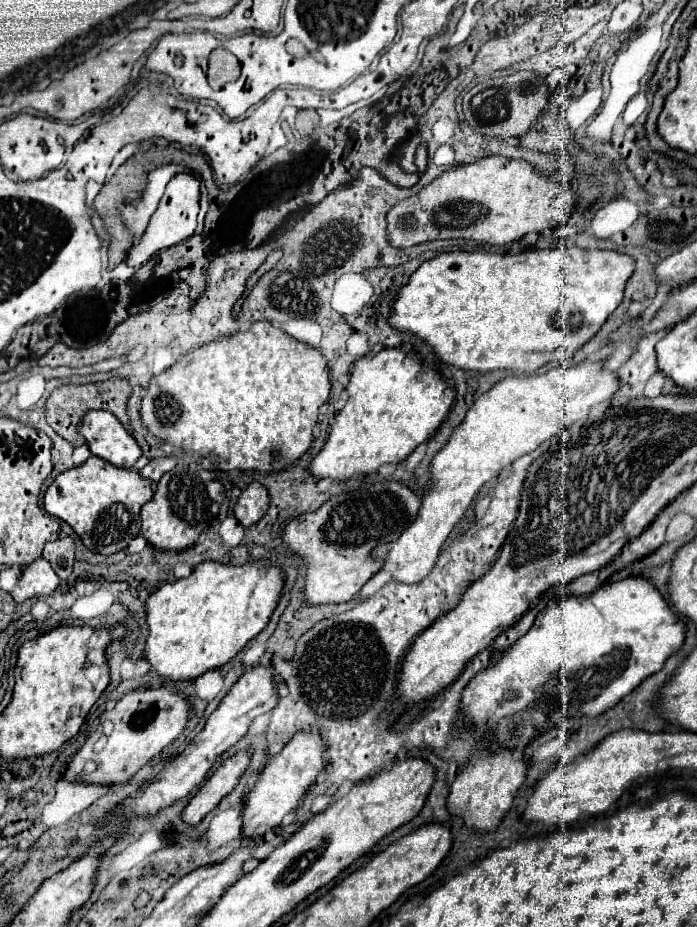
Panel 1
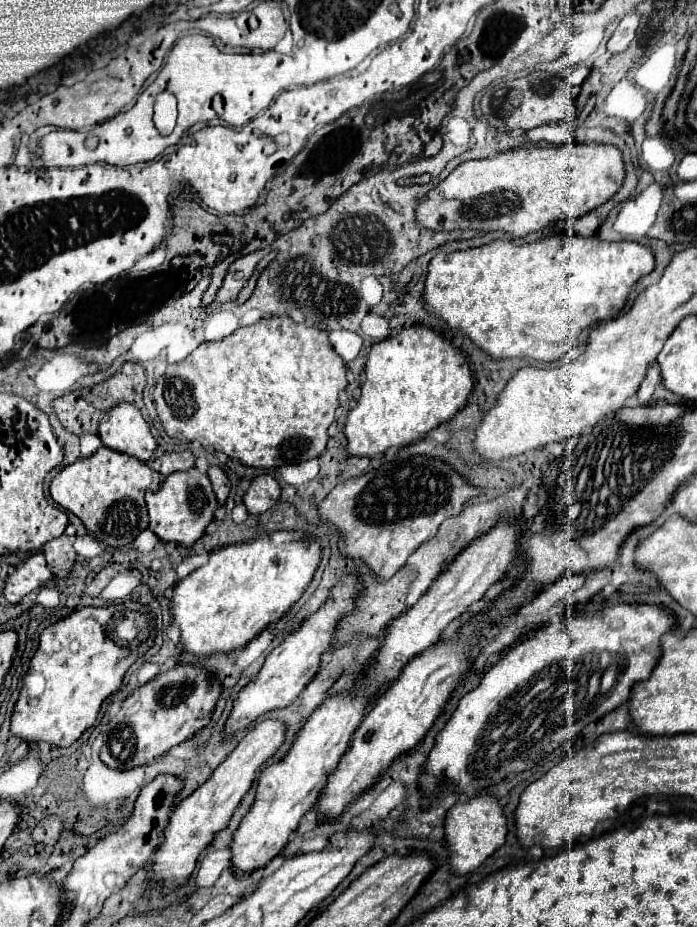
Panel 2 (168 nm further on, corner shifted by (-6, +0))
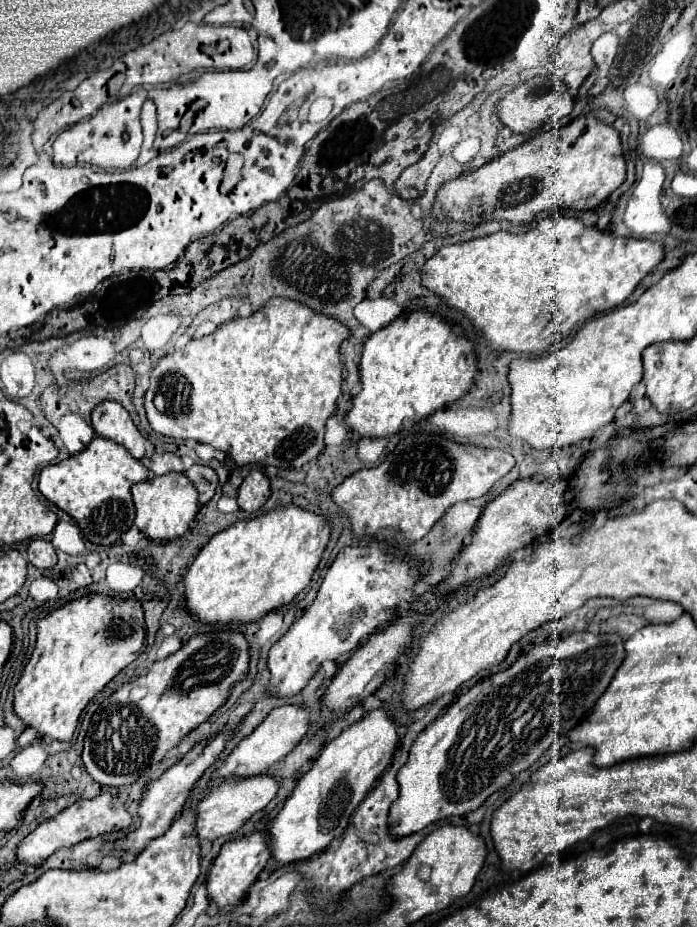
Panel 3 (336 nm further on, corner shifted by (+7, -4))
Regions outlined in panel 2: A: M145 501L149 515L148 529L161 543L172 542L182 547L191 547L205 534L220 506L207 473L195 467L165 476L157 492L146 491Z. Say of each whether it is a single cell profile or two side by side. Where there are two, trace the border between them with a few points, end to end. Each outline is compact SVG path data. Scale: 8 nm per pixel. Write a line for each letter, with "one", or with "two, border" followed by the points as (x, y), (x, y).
A: one

